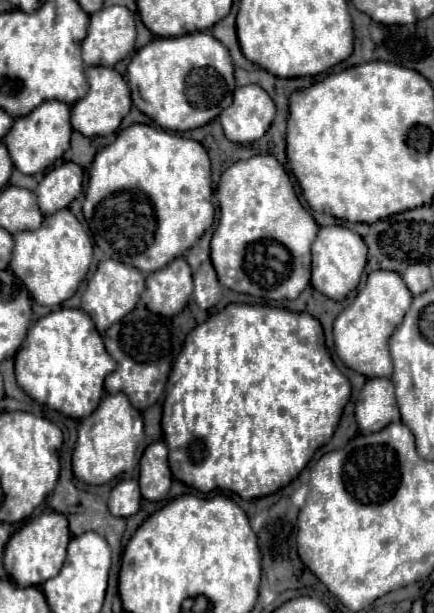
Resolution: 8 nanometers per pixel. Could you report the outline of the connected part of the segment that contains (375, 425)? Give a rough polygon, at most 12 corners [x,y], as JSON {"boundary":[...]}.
{"boundary":[[368,379],[358,397],[362,433],[376,433],[400,411],[390,379]]}

